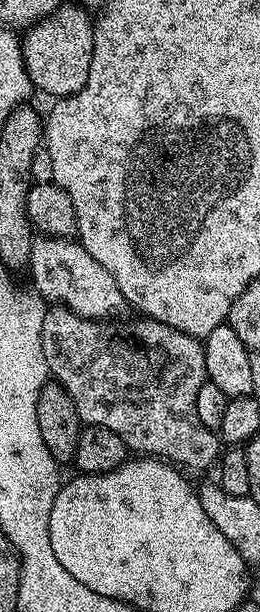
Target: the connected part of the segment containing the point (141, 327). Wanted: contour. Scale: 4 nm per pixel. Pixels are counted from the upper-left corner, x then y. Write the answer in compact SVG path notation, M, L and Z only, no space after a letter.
M56 304L45 313L42 320L42 352L46 356L49 375L66 388L66 392L74 400L74 408L78 412L81 423L87 424L89 427L101 426L102 428L110 428L110 432L118 432L118 436L122 436L122 440L128 445L129 451L135 452L137 455L155 456L161 460L169 460L171 463L179 464L182 459L188 456L186 448L210 446L212 441L218 437L217 431L206 428L202 424L202 420L198 420L196 415L198 388L202 388L202 384L208 376L206 360L204 359L204 343L199 338L184 334L178 328L170 328L166 324L156 322L153 318L141 317L139 321L140 323L136 326L136 339L132 342L132 354L120 354L120 346L116 343L116 338L112 335L112 330L108 324L100 320L83 318L75 314L73 310Z

